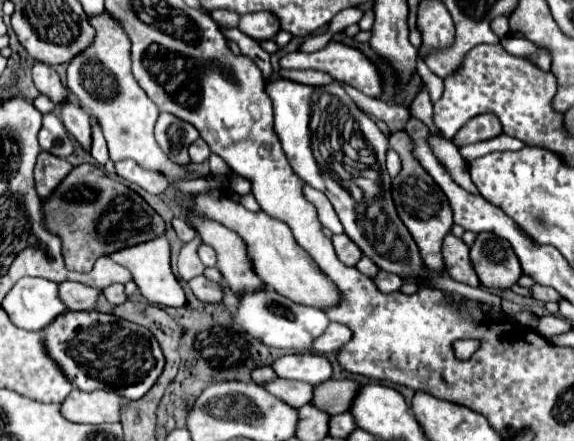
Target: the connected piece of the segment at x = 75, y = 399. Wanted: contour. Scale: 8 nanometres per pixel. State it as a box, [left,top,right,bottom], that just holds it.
[62,389,122,423]

